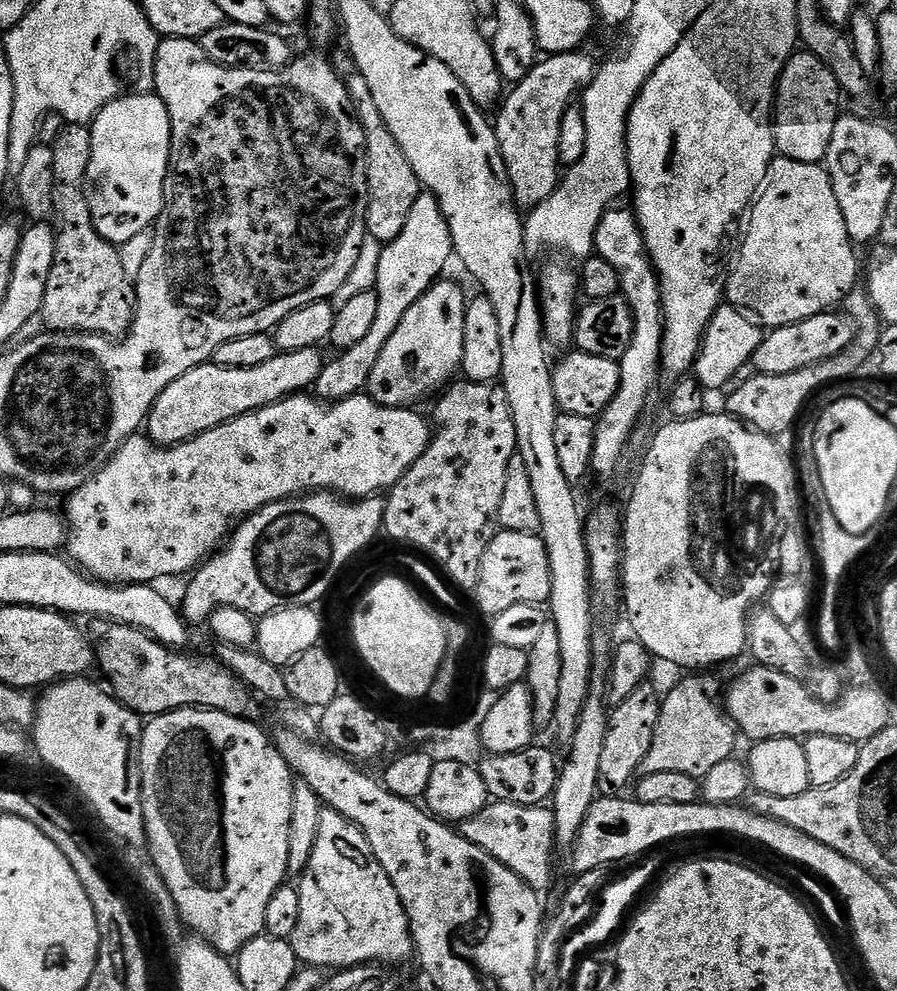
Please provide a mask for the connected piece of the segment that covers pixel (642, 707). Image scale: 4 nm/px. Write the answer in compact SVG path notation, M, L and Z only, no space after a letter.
M641 686L626 698L626 702L611 709L608 717L608 733L606 743L602 749L598 778L600 779L600 792L604 794L620 794L623 788L637 779L642 758L650 754L650 742L654 742L654 730L658 726L660 717L660 706L662 700L658 695L648 689L648 686Z

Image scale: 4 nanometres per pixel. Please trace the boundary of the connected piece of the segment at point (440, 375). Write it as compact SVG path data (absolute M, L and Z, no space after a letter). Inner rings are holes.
M448 279L437 280L426 295L406 310L402 322L398 322L398 330L394 330L394 334L390 334L390 342L382 346L382 354L378 354L374 370L370 370L366 389L367 395L382 406L416 406L423 396L439 393L453 379L451 376L461 371L466 295Z

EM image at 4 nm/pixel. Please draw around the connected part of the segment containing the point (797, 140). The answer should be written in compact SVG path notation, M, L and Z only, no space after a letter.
M807 50L797 51L784 64L774 101L777 153L791 160L820 164L830 150L834 126L842 115L840 84L830 70Z

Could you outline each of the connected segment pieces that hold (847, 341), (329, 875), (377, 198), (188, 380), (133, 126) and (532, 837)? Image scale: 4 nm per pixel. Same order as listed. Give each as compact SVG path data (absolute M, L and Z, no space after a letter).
M829 310L814 318L794 322L790 326L771 329L758 346L758 350L754 350L750 363L762 376L790 374L794 370L809 368L812 364L829 360L839 352L845 352L852 345L853 335L853 321L839 311Z
M331 810L321 811L318 842L314 842L314 854L310 854L310 862L304 875L299 877L298 887L302 898L302 915L298 918L298 926L294 929L290 943L301 965L339 970L373 962L401 966L408 959L413 959L412 931L406 910L398 898L398 890L394 890L394 882L390 882L378 858L374 858L374 850L370 850L366 834L358 825L342 818L342 814Z
M375 122L365 127L366 134L366 162L368 163L368 209L364 227L367 235L378 238L380 244L389 244L402 234L406 227L406 218L410 214L414 202L422 194L422 185L418 174L414 174L414 166L402 154L402 146L394 142L394 134L384 123Z
M307 348L306 350L294 350L293 352L285 352L278 354L274 358L270 358L270 362L262 362L262 366L246 366L245 368L227 368L215 362L200 364L194 370L190 370L186 374L182 374L182 378L174 378L174 382L170 382L170 386L166 386L166 390L162 390L162 394L158 394L158 398L154 402L154 406L148 412L146 421L146 435L154 444L161 446L171 446L174 444L181 444L187 440L193 440L198 434L202 434L206 430L214 430L218 426L222 426L231 420L237 420L240 416L244 416L247 412L257 412L260 408L270 406L274 402L283 400L285 396L294 396L303 393L305 390L311 389L315 385L318 374L324 369L326 363L325 357L320 357L322 354L320 348Z
M121 94L111 100L92 121L92 161L88 167L88 205L94 226L106 242L117 246L130 242L134 234L153 227L164 209L164 183L172 149L170 114L155 94L127 96Z
M489 802L481 812L459 821L458 831L474 846L486 850L502 866L514 870L531 888L545 890L552 884L552 848L554 849L554 829L552 809L548 806L518 806Z

